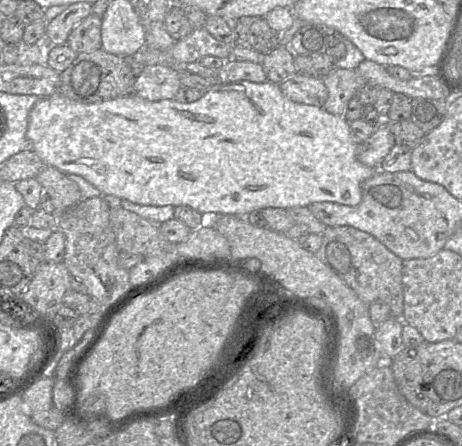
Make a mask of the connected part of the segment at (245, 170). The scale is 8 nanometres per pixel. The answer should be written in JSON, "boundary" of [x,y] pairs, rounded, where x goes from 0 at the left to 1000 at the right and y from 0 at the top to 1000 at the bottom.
{"boundary":[[[543,182],[481,184],[452,197],[444,213],[416,231],[374,224],[323,226],[299,213],[255,217],[219,231],[180,233],[130,211],[87,220],[61,258],[56,307],[65,332],[87,352],[97,372],[113,372],[141,390],[165,390],[208,419],[221,437],[247,437],[288,455],[335,462],[403,460],[433,478],[537,482],[550,471],[578,464],[665,464],[682,453],[723,453],[749,462],[773,462],[784,448],[781,413],[805,397],[812,381],[773,357],[773,327],[755,287],[755,274],[736,258],[708,251],[701,242],[641,231],[608,204],[604,188]]]}

